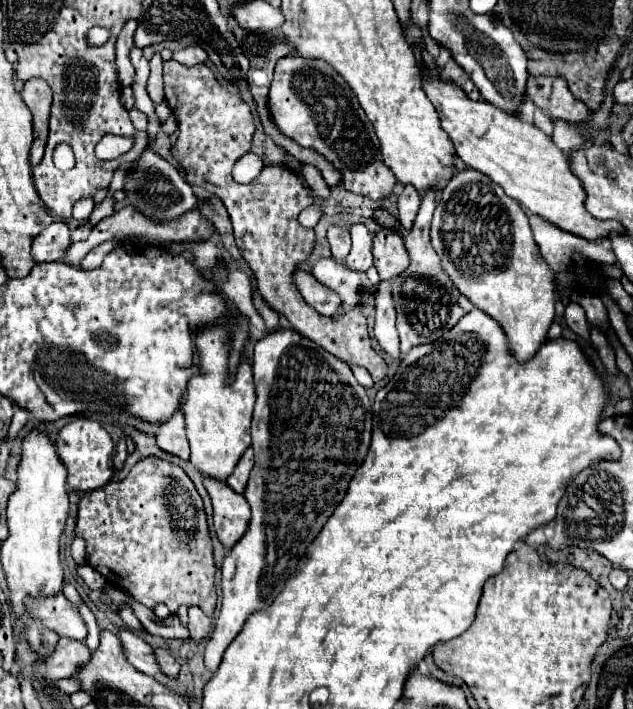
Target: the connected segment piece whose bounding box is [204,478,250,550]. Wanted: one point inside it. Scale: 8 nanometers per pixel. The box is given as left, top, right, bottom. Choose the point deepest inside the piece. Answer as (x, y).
(231, 511)

